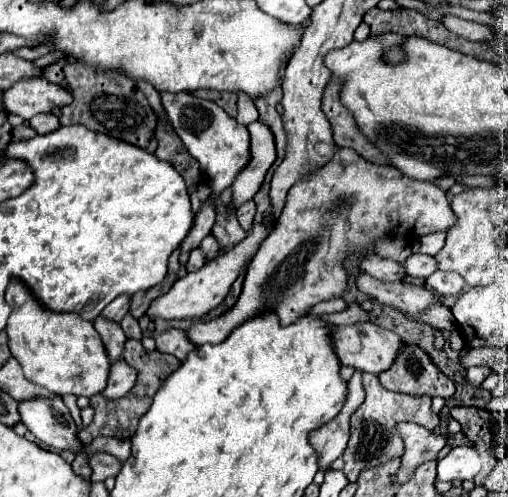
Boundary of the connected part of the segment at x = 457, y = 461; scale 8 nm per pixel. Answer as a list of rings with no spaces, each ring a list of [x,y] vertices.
[[[455,446],[445,458],[437,462],[439,480],[473,480],[481,470],[481,458],[473,446]]]

